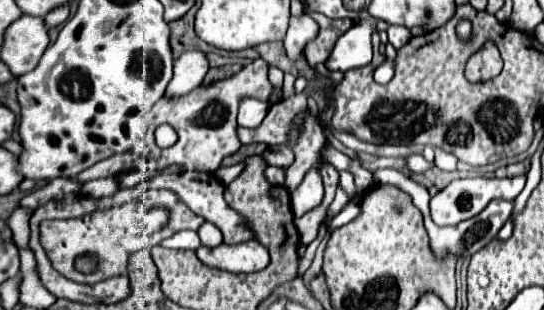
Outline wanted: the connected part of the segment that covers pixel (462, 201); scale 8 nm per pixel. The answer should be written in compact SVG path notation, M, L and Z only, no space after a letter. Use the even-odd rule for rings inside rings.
M517 175L517 177L509 177L509 179L475 177L475 179L457 179L457 181L451 181L447 187L439 189L437 195L431 197L431 203L429 203L431 219L437 225L457 225L457 223L461 223L465 219L471 219L477 213L481 213L491 199L513 201L523 191L523 187L525 187L525 175Z

